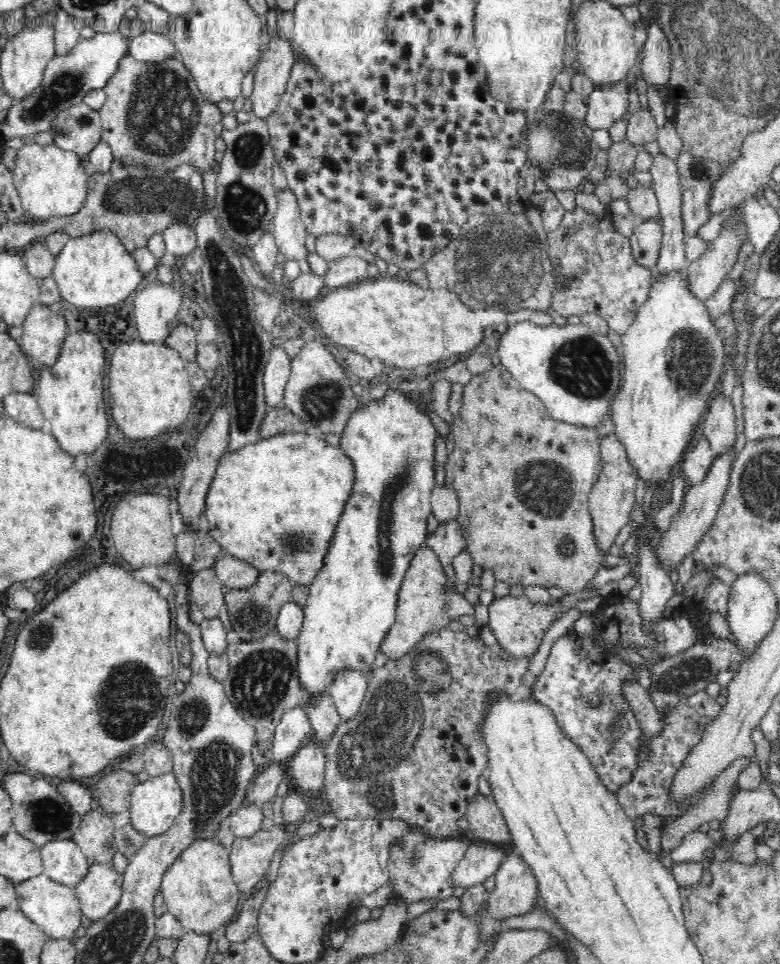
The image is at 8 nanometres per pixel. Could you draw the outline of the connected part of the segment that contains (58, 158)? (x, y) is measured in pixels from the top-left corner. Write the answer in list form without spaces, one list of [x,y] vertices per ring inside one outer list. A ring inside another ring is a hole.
[[[27,142],[16,151],[13,184],[27,216],[38,218],[41,223],[51,217],[72,216],[86,202],[88,178],[80,156],[56,145],[40,146]]]

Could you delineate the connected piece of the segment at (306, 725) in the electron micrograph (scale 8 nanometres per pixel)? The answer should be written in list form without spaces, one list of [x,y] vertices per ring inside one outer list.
[[[304,704],[284,712],[275,728],[272,757],[286,762],[312,734],[313,728]]]

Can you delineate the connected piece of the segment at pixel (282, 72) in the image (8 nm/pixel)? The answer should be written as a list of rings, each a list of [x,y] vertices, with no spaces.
[[[272,37],[254,68],[252,115],[267,118],[278,107],[281,96],[286,90],[296,55],[292,52],[292,40]]]

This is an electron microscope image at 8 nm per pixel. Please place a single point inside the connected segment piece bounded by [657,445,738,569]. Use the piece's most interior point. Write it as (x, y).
(701, 502)

